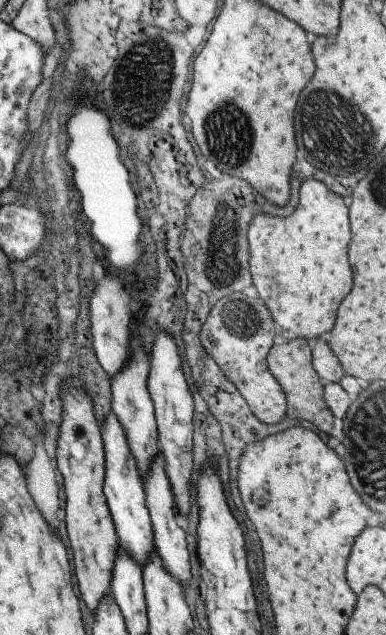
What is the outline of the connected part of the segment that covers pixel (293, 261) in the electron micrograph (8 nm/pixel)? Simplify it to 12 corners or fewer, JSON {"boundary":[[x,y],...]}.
{"boundary":[[303,180],[247,227],[258,299],[285,341],[333,328],[351,288],[348,207]]}

